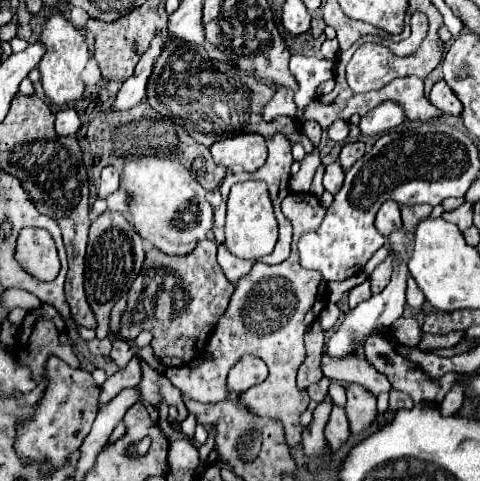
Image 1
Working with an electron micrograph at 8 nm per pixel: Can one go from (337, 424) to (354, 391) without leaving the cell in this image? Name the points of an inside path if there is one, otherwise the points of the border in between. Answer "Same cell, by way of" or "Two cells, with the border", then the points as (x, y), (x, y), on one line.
Two cells, with the border (344, 407), (349, 421), (350, 433)

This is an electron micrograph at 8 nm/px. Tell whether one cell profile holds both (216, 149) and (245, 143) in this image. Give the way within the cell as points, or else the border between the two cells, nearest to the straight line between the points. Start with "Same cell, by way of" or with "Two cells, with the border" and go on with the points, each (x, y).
Same cell, by way of (230, 146)

